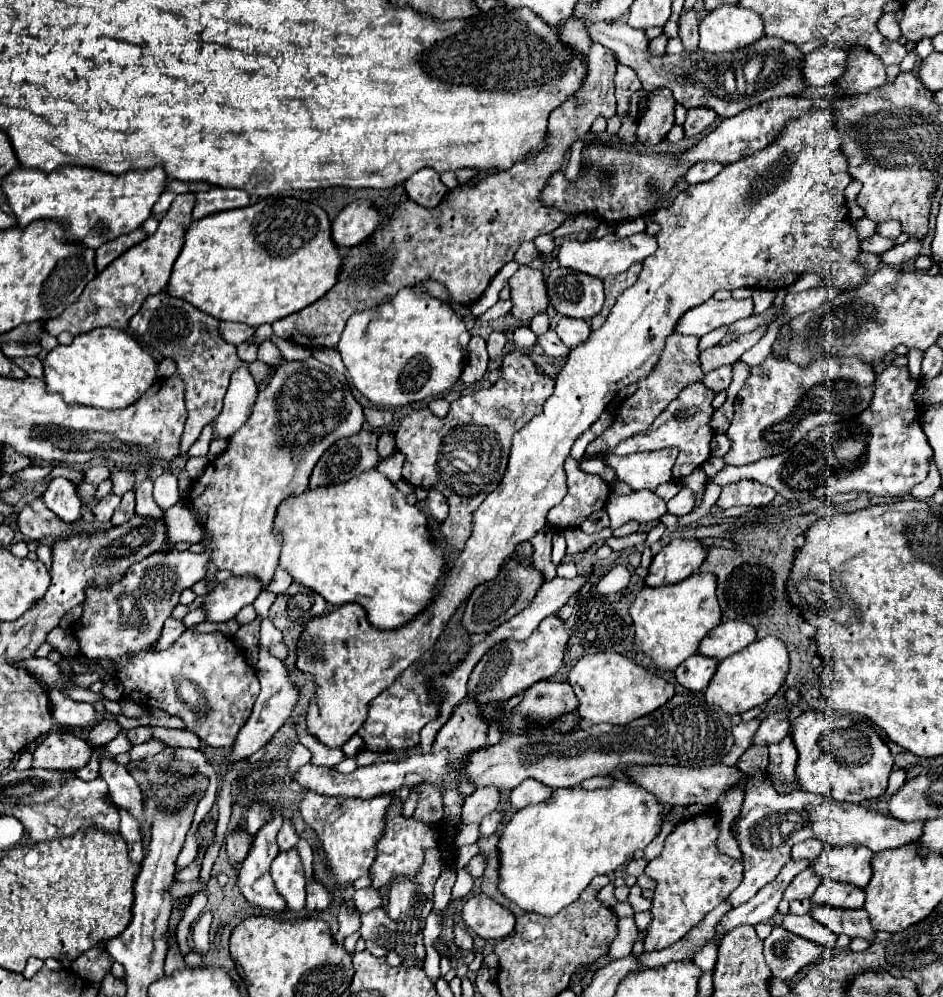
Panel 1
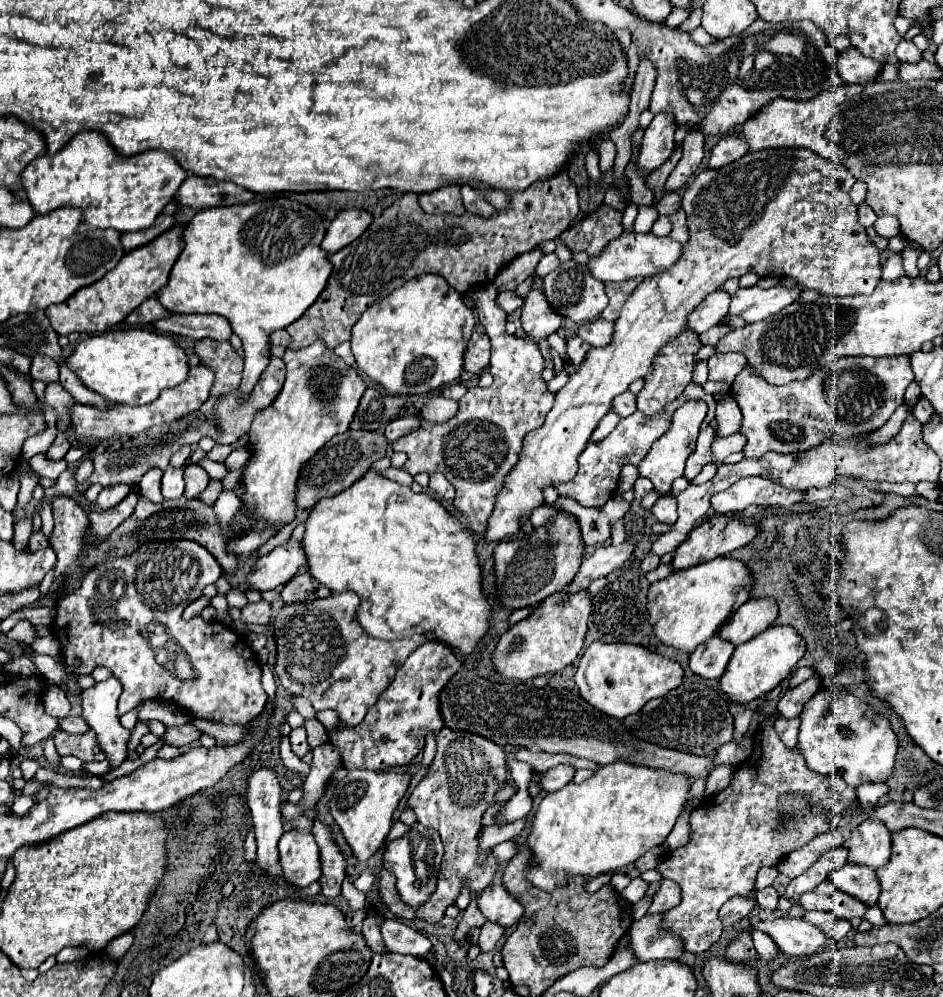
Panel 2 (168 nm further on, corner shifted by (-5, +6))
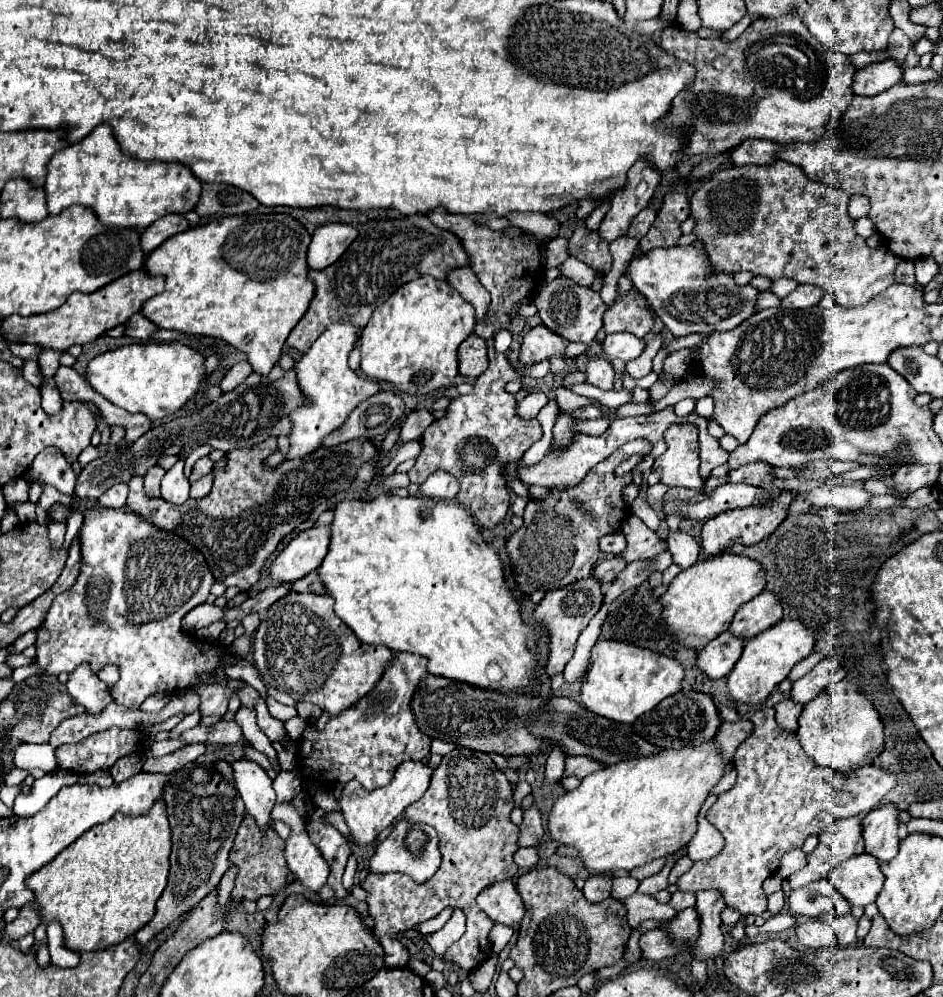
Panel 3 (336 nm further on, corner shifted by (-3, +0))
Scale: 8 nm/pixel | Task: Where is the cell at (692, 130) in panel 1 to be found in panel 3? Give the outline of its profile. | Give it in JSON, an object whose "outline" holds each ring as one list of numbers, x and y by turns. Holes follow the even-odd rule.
{"outline":[[679,184,675,192,669,192,661,210,645,238,639,240,639,248,649,252,655,248,673,248,681,236,681,222,689,218,689,198,685,186]]}

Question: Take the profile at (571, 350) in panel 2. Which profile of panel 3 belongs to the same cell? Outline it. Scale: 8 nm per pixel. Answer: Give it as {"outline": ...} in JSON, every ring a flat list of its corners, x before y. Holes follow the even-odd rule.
{"outline":[[599,356,595,358,589,358,585,362,585,368,587,368,587,378,593,386,601,388,601,390,613,390,613,380,615,380,615,372,611,368,611,364]]}

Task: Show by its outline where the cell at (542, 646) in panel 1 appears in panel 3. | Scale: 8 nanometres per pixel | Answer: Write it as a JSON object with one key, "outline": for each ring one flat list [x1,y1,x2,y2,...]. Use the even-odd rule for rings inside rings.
{"outline":[[593,576,583,578,583,580,579,580,579,582,571,584,571,586,549,590,545,594,545,598,539,602,539,606,535,608,533,618,537,622,545,622,549,632,551,632,551,654,549,654,549,662,547,662,547,674,549,676,555,676,555,674,563,672,565,664,571,660,571,656,575,652,575,642,577,642,581,630,597,614,601,604,603,604,601,582,597,578,593,578]]}

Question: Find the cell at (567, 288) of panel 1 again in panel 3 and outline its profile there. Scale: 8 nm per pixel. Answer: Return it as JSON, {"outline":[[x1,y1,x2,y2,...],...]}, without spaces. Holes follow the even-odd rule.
{"outline":[[565,276,545,284,533,302,537,306,543,326,569,342,591,342,603,326,603,312,607,310,597,292,593,292,591,288,583,288]]}

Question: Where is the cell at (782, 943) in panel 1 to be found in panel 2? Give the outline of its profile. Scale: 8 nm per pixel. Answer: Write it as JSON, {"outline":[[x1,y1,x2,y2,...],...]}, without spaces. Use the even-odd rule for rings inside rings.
{"outline":[[777,918,761,922,757,928,769,934,777,948,789,958,811,956,827,942,827,936,817,926,801,918]]}

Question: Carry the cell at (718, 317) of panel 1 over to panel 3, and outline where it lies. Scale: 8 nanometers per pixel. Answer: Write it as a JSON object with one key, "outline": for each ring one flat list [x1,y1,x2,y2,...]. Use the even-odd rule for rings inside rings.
{"outline":[[799,284,797,290,793,290,787,298,783,298,783,306,787,308,811,308,817,306,821,296,825,294,825,290,821,290,819,286,813,284]]}

